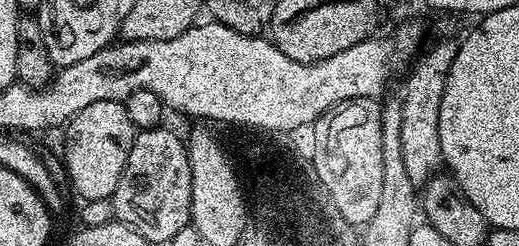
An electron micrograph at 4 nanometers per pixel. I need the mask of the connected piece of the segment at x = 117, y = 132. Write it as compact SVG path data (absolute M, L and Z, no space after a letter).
M103 100L78 110L67 121L68 133L64 136L64 164L68 167L68 180L81 201L107 200L122 178L126 158L130 158L130 146L134 142L138 129L130 122L123 103L119 100Z

